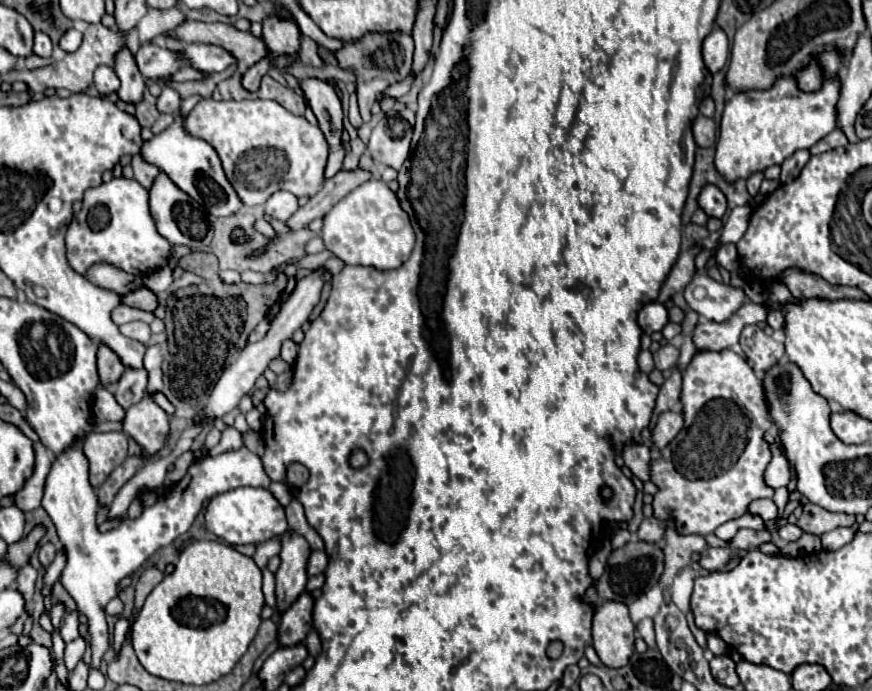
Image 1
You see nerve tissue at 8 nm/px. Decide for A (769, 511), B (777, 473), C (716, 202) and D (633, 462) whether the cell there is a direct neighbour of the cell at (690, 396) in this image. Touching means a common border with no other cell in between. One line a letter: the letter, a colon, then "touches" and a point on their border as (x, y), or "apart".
A: touches (756, 499)
B: touches (765, 468)
C: apart
D: touches (650, 468)

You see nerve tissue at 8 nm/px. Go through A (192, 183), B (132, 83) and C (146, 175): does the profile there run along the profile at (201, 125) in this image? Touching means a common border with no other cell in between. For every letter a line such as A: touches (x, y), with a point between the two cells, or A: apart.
A: touches (219, 159)
B: apart
C: apart

